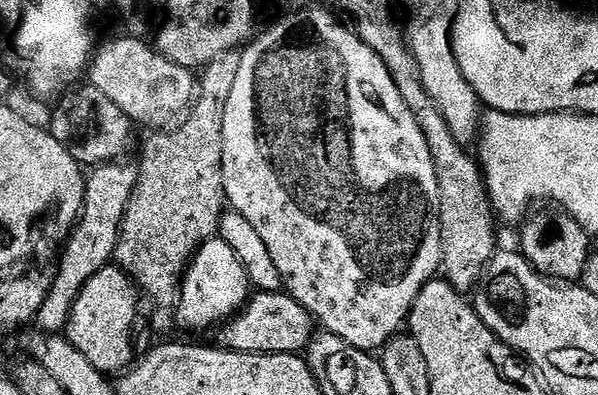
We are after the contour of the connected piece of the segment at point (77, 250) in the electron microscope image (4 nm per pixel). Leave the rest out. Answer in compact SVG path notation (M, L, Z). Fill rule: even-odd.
M117 160L95 167L87 175L84 183L84 206L80 209L80 216L72 227L72 233L63 243L64 255L60 258L56 278L54 274L48 287L48 294L42 300L42 306L34 319L35 325L40 325L37 327L41 331L60 334L68 325L70 308L86 280L90 280L94 272L98 272L113 261L116 240L120 235L120 224L124 219L137 173L137 167L133 163L131 166L128 160Z

